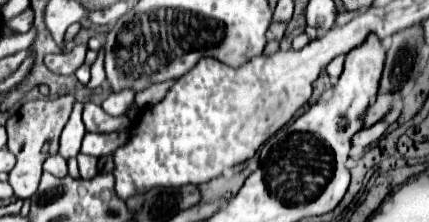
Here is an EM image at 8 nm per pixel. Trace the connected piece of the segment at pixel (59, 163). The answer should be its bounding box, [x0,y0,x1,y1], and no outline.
[44,154,68,176]

